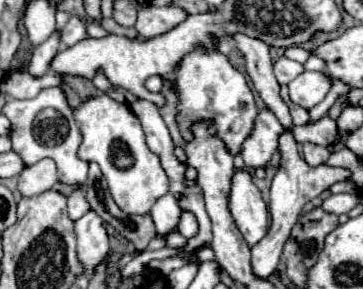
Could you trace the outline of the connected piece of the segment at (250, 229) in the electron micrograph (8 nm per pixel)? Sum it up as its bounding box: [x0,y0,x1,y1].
[229,170,269,248]

